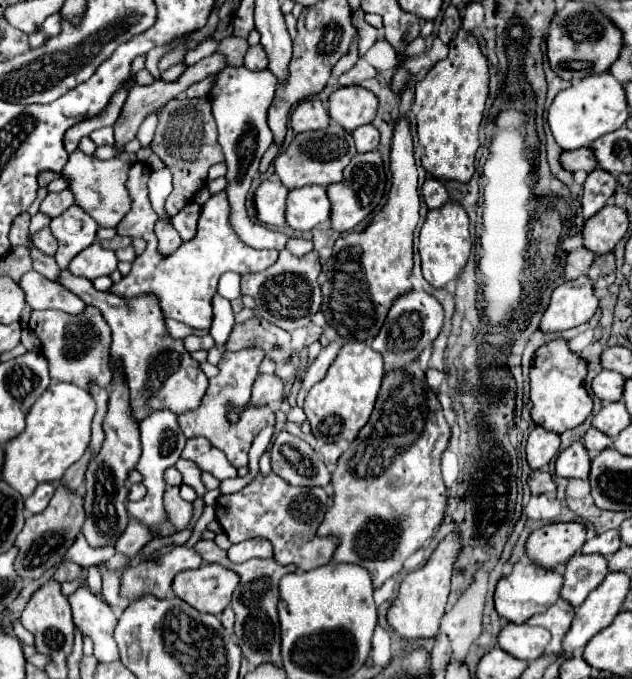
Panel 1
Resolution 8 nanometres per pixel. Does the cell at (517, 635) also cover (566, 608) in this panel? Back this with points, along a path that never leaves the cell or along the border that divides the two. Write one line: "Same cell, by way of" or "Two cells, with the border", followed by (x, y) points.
Two cells, with the border (527, 623), (529, 625), (538, 625), (544, 627), (546, 628), (546, 630), (550, 631), (551, 640), (548, 644), (548, 647), (545, 649), (543, 655)

